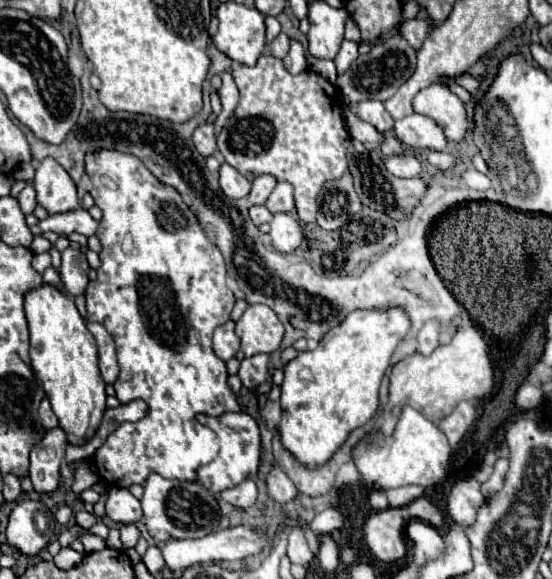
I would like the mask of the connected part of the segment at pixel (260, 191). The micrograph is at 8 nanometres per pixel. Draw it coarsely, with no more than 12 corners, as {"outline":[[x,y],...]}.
{"outline":[[273,176],[255,178],[247,200],[265,204],[277,180]]}

